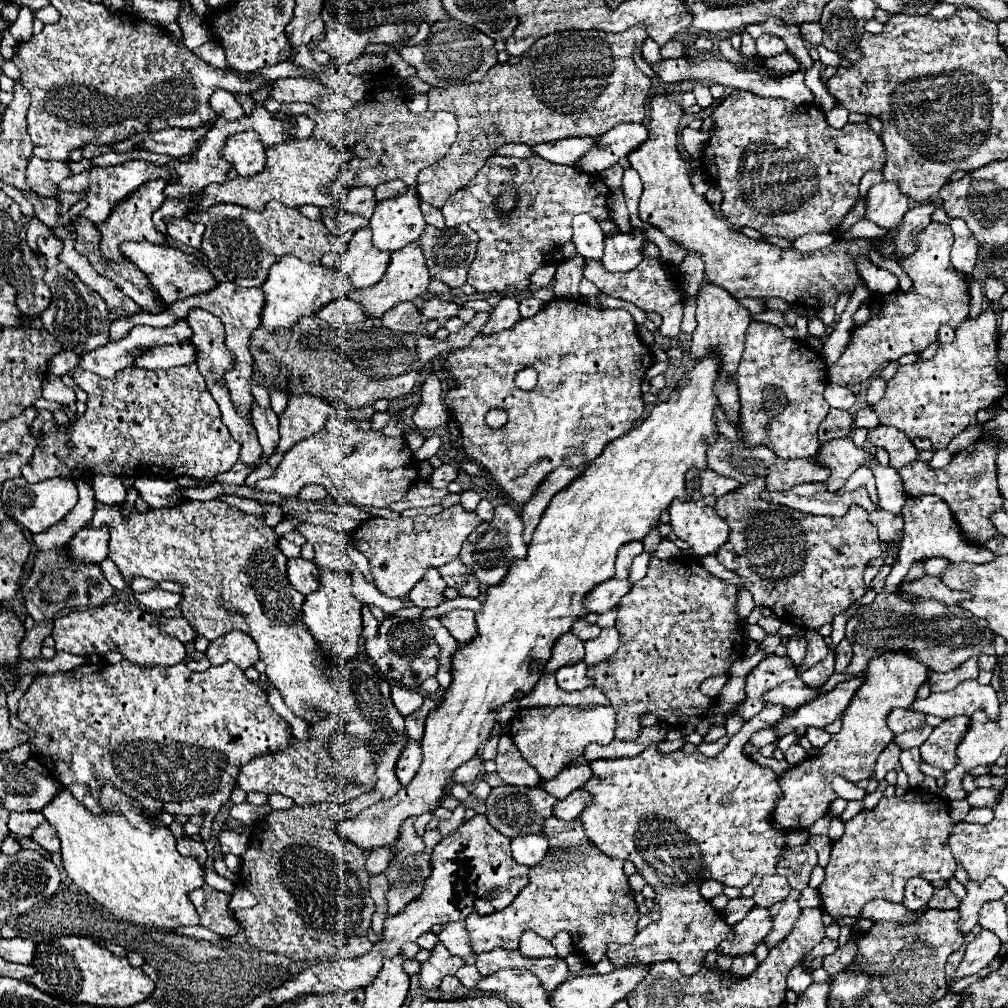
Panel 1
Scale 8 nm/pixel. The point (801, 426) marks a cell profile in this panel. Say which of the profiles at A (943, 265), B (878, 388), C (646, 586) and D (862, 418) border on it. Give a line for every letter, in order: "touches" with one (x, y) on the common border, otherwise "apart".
A: touches (827, 373)
B: apart
C: apart
D: apart

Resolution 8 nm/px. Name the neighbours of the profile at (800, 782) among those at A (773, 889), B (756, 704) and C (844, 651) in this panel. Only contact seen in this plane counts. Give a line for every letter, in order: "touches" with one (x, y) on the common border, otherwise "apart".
A: apart
B: apart
C: apart

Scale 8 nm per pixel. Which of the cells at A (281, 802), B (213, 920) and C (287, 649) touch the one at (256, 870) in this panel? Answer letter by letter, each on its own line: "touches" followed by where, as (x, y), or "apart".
A: touches (283, 809)
B: touches (238, 921)
C: touches (379, 791)

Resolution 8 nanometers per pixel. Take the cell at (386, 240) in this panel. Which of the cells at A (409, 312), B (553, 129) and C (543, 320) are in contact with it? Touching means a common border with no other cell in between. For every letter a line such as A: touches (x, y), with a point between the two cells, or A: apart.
A: apart
B: touches (418, 193)
C: apart

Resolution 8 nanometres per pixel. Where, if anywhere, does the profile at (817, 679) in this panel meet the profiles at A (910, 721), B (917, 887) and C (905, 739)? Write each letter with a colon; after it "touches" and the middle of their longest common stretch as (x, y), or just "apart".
A: apart
B: apart
C: apart

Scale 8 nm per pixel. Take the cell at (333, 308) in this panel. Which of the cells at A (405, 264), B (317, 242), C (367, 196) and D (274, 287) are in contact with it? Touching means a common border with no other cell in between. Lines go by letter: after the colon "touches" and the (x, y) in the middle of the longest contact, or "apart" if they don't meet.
A: touches (359, 304)
B: apart
C: apart
D: touches (330, 301)

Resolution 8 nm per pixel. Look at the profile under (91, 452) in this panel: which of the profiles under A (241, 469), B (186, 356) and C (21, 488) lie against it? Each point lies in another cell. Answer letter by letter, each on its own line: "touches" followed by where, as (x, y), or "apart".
A: touches (228, 470)
B: touches (163, 368)
C: touches (46, 479)

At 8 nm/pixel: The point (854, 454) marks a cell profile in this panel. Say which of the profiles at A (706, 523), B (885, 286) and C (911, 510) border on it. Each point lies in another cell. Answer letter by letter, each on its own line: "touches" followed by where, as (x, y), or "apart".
A: apart
B: apart
C: apart

